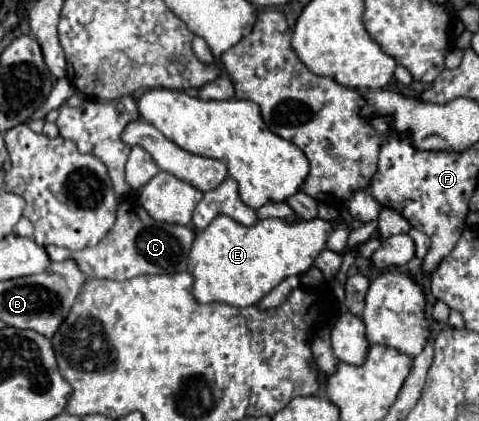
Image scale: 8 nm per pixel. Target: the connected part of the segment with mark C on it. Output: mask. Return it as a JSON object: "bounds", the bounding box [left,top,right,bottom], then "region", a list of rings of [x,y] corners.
{"bounds":[47,207,195,281],"region":[[[119,207],[117,221],[113,229],[95,247],[83,251],[69,251],[55,245],[47,247],[51,261],[73,259],[87,277],[95,279],[117,279],[127,281],[145,273],[179,273],[187,269],[187,253],[195,239],[195,231],[187,225],[171,225],[153,221],[149,215],[137,211],[135,207]]]}

